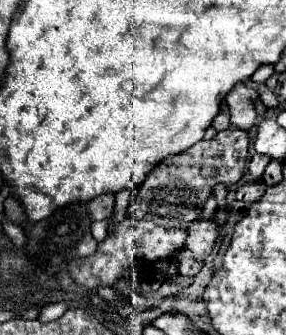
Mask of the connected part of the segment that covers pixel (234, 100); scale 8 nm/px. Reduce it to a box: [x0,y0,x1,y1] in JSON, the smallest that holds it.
[226,85,258,129]

